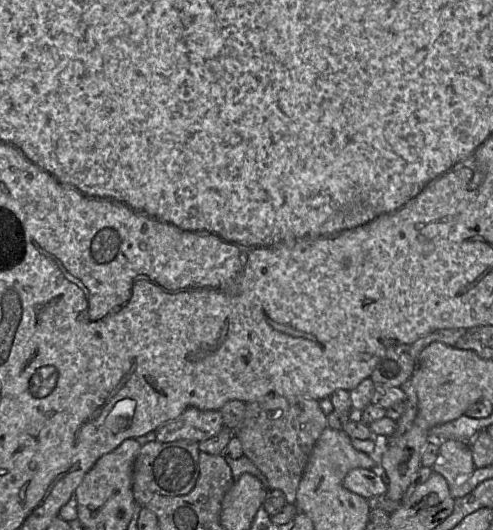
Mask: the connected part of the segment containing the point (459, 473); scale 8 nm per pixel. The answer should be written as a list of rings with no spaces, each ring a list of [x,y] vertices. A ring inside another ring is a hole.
[[[455,439],[443,440],[437,461],[431,468],[446,479],[450,488],[459,484],[476,469],[470,443]]]

